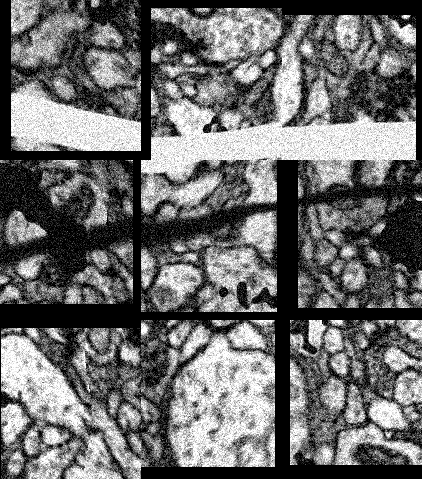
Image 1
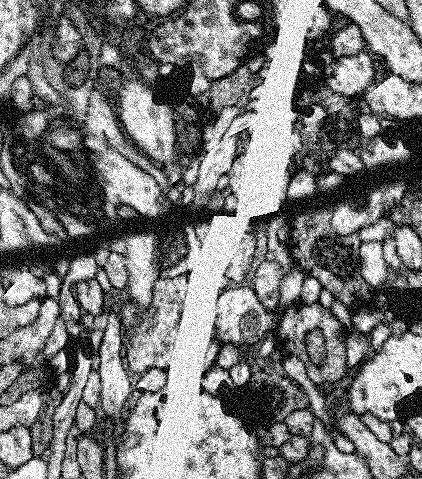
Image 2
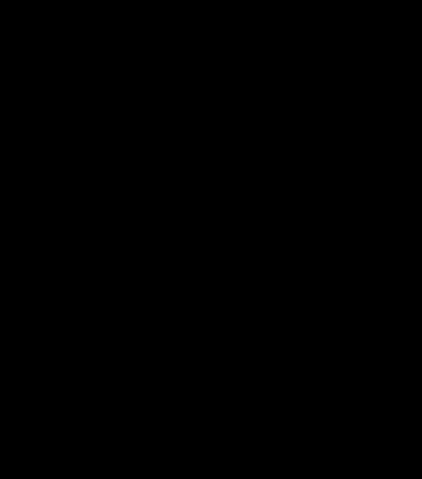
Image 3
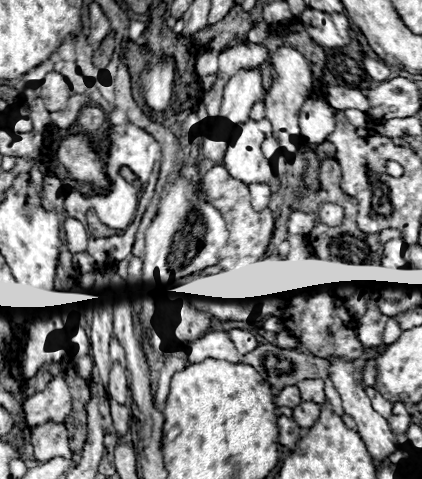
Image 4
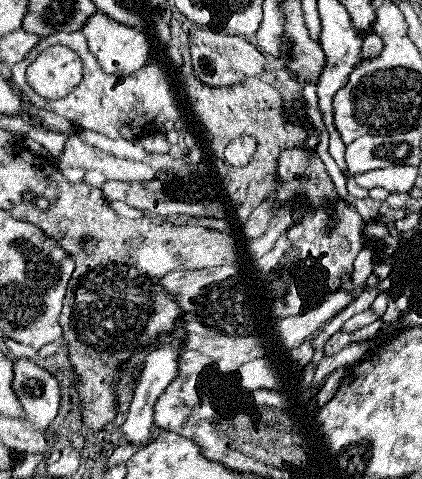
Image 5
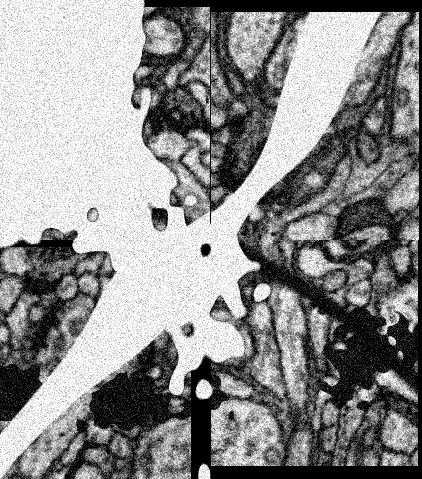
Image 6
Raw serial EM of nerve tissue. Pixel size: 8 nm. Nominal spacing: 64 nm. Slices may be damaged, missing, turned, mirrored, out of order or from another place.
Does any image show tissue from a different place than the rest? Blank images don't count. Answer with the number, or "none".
5

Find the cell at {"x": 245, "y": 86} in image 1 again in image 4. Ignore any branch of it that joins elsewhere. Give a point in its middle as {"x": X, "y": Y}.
{"x": 194, "y": 20}

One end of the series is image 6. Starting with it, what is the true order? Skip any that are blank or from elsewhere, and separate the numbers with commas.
6, 4, 2, 1

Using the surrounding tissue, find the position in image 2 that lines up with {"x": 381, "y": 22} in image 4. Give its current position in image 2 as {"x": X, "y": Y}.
{"x": 398, "y": 44}

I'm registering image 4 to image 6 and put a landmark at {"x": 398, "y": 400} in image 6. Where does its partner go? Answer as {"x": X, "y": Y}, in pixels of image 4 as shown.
{"x": 52, "y": 368}

